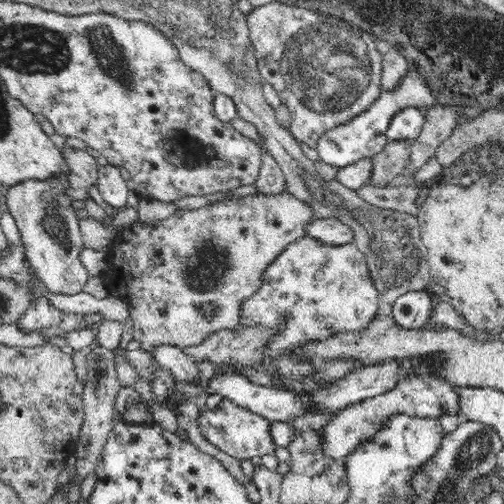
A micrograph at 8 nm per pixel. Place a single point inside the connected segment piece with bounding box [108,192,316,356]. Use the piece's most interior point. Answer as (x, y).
(216, 254)

